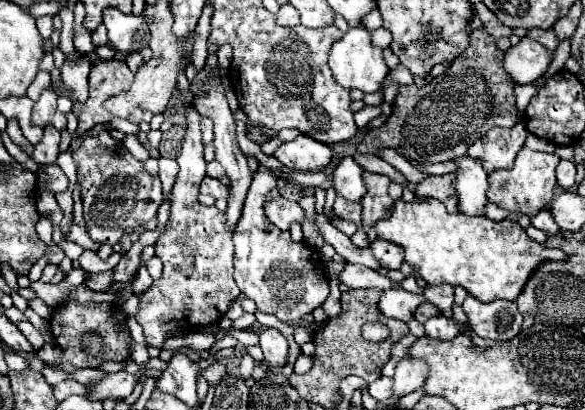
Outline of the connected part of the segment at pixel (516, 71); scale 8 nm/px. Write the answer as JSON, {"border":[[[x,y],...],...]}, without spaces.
{"border":[[[521,38],[517,46],[505,52],[503,68],[515,84],[535,82],[551,64],[553,52],[531,38]]]}

